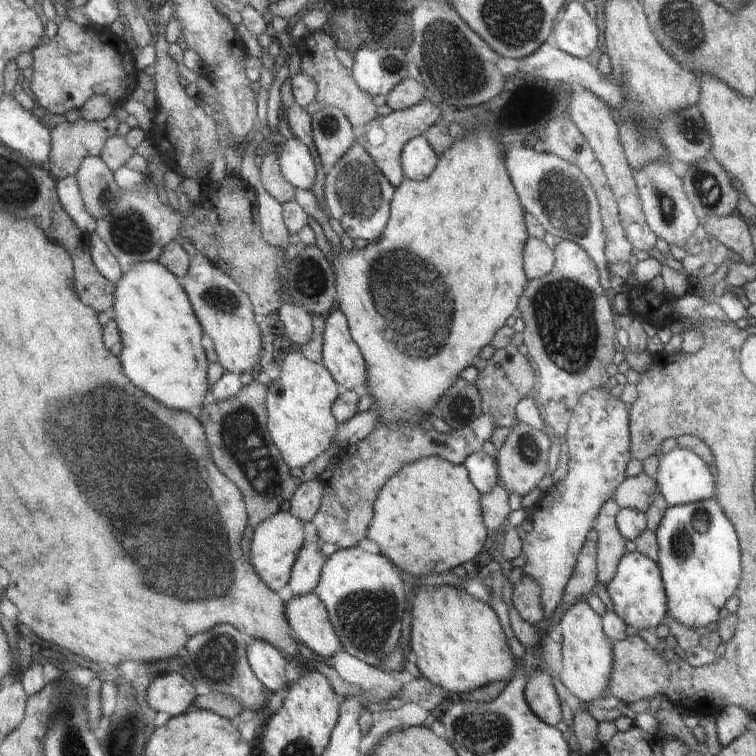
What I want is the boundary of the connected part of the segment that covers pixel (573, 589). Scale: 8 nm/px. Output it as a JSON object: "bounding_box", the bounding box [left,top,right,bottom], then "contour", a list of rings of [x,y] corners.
{"bounding_box":[564,530,598,604],"contour":[[[593,530],[577,558],[577,567],[573,570],[573,577],[566,582],[564,602],[568,604],[592,592],[596,584],[596,540],[598,540],[598,535],[596,530]]]}

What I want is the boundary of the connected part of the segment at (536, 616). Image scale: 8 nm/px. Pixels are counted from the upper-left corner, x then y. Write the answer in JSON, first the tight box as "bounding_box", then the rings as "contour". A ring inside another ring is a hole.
{"bounding_box":[513,574,546,625],"contour":[[[523,574],[522,578],[513,585],[514,588],[514,609],[519,616],[530,625],[540,624],[546,620],[544,604],[542,604],[542,588],[536,580]]]}

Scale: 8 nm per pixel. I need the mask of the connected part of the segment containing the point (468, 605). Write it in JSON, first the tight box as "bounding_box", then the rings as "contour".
{"bounding_box":[411,586,518,697],"contour":[[[427,586],[415,587],[414,598],[411,600],[412,620],[412,659],[427,680],[440,687],[448,696],[466,697],[474,690],[492,684],[492,682],[504,682],[508,684],[514,678],[514,672],[518,670],[518,662],[514,662],[516,656],[512,656],[504,630],[494,614],[494,610],[488,604],[468,596],[466,592],[454,590],[451,586]]]}

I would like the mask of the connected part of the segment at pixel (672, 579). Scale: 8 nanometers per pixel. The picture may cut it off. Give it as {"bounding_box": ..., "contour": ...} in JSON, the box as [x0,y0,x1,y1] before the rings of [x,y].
{"bounding_box":[655,497,741,632],"contour":[[[713,497],[701,502],[668,506],[655,536],[658,544],[657,562],[662,562],[662,574],[666,574],[668,615],[688,629],[698,632],[707,630],[708,624],[718,622],[718,612],[741,585],[741,548],[736,528]]]}

